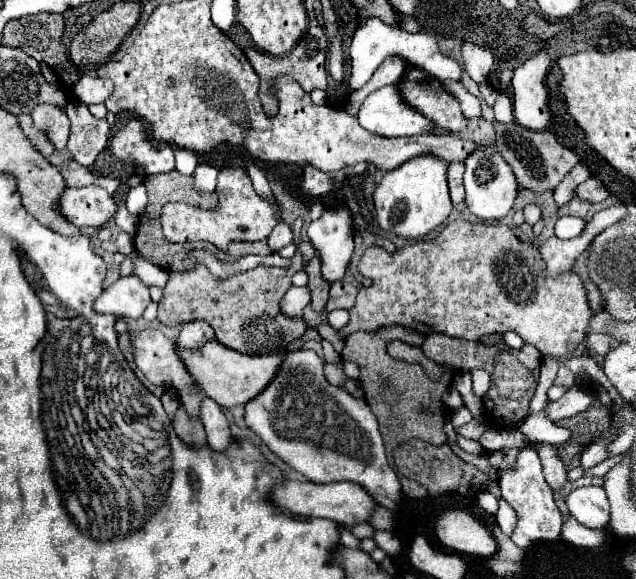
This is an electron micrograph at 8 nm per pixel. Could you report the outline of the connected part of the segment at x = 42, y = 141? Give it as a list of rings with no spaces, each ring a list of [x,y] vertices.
[[[21,114],[21,116],[17,116],[17,118],[19,118],[19,126],[21,126],[25,138],[29,138],[29,142],[33,144],[33,148],[39,150],[43,158],[49,158],[55,148],[53,148],[53,144],[49,144],[47,136],[45,136],[41,130],[37,130],[37,128],[33,126],[29,114]]]

